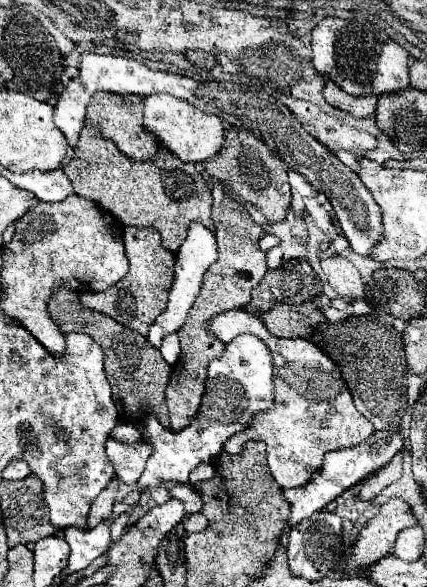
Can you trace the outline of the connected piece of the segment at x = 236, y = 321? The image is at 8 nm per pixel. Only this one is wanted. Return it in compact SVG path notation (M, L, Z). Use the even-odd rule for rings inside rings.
M243 309L213 317L209 327L223 343L229 343L237 335L251 333L265 343L273 357L273 405L265 413L257 413L257 417L249 421L249 429L243 429L241 433L229 437L223 447L227 453L239 453L243 449L243 443L251 439L265 441L267 461L275 481L283 489L301 487L321 467L323 455L327 451L357 445L373 433L373 423L355 409L351 393L337 365L329 357L325 357L325 353L317 349L309 339L275 337L265 329L263 321L257 315L249 315Z

